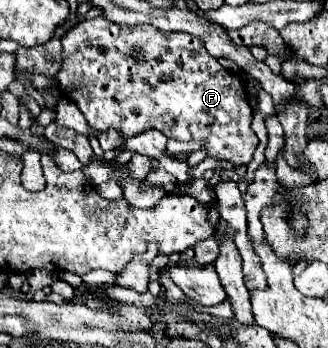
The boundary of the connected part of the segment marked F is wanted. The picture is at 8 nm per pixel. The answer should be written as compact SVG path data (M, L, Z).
M98 16L74 26L62 38L62 46L64 62L58 72L60 88L64 96L80 108L92 128L108 130L114 126L124 138L136 136L148 128L158 128L172 140L204 140L206 152L212 158L220 158L236 166L252 160L258 138L252 130L254 110L248 104L246 86L242 96L242 78L222 68L220 62L206 52L200 38L192 38L182 32L162 32L150 24L120 26Z

